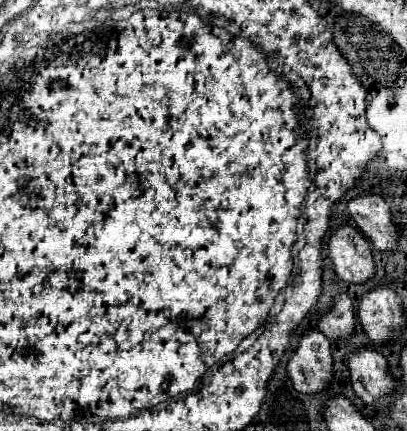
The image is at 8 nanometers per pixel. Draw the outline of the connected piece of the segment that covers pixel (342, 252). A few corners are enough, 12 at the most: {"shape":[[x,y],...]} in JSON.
{"shape":[[337,227],[327,251],[339,279],[373,277],[369,243],[355,227]]}

